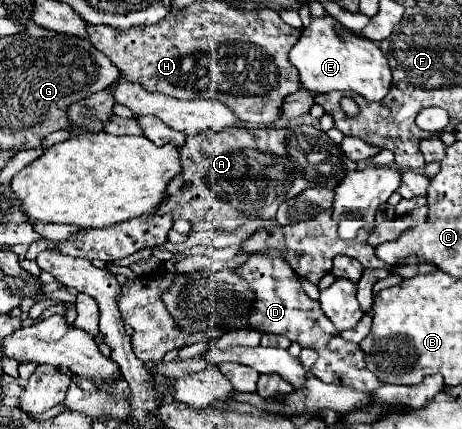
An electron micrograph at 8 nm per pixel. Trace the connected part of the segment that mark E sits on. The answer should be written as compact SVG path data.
M333 17L315 19L309 27L303 29L299 41L289 51L291 65L299 71L301 87L311 93L329 93L329 91L355 91L367 101L381 101L391 85L391 69L381 49L361 35L339 37L333 29L337 21Z

